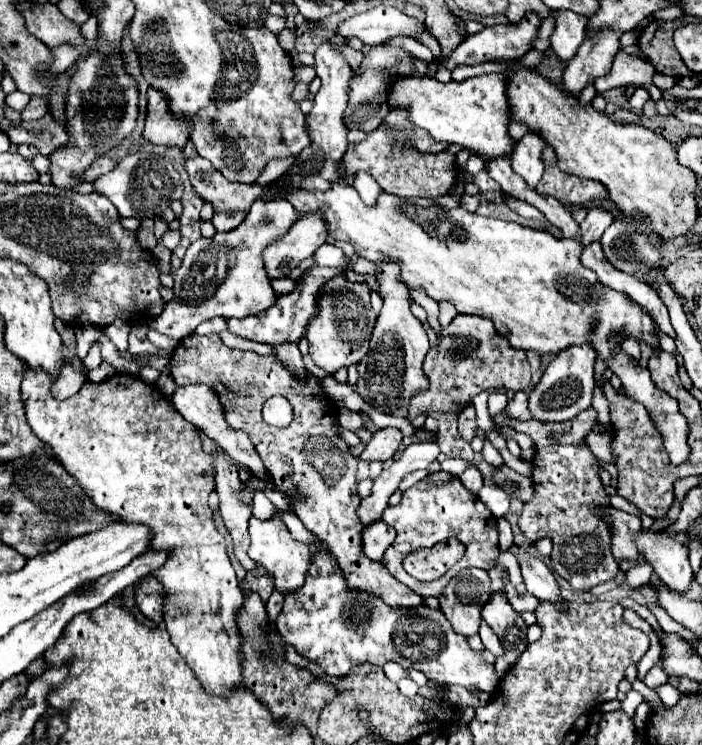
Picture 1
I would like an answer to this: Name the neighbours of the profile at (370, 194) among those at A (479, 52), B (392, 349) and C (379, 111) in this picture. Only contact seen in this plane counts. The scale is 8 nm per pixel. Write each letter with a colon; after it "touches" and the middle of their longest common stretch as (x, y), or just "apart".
A: apart
B: apart
C: apart

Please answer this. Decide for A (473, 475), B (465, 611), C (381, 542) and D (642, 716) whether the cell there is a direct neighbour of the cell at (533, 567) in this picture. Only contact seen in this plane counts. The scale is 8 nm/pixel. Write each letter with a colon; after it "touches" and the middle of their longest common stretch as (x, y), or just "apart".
A: apart
B: apart
C: apart
D: apart

